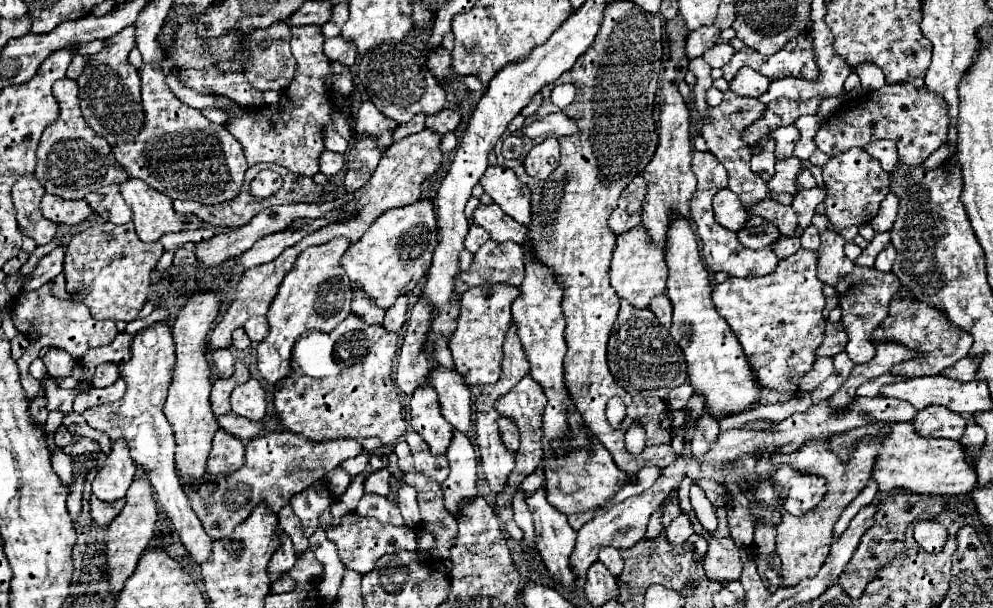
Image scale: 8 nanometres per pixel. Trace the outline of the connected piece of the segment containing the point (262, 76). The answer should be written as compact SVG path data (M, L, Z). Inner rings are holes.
M273 22L269 28L265 30L255 30L251 34L251 64L245 70L247 80L259 88L259 90L275 90L281 92L289 86L289 82L293 80L295 74L295 58L291 54L289 48L289 38L291 38L291 30L287 22Z

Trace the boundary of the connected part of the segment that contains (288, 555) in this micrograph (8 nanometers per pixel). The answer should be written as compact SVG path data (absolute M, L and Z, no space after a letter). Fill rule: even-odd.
M281 532L281 546L275 550L275 554L273 554L271 562L269 562L269 568L267 568L271 582L281 580L281 576L283 576L287 570L291 570L293 564L295 564L295 552L293 552L293 546L291 546L287 534Z

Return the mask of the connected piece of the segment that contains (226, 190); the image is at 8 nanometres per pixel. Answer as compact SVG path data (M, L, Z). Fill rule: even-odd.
M143 64L139 68L139 76L145 126L133 142L113 146L113 154L123 170L169 198L195 200L201 204L233 200L243 186L245 172L249 168L241 144L225 126L213 124L199 110L181 104L167 88L165 74L159 64Z

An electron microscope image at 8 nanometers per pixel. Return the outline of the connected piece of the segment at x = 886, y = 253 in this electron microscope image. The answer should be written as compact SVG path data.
M889 244L885 250L879 252L879 256L875 260L875 268L881 272L891 272L893 262L895 262L895 250L893 250L893 244Z

